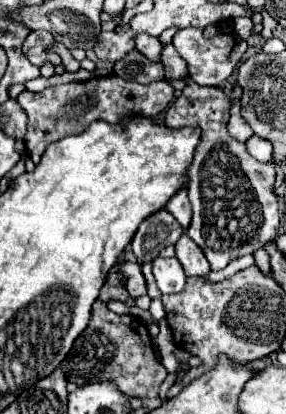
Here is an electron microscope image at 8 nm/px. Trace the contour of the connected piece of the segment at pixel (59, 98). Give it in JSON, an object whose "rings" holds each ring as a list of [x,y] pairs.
{"rings":[[[112,74],[112,76],[104,76],[104,78],[90,78],[86,82],[72,82],[72,84],[68,84],[66,92],[64,92],[64,84],[50,86],[38,94],[24,90],[16,98],[20,108],[28,116],[28,132],[26,132],[24,142],[26,142],[26,152],[34,164],[40,162],[48,144],[52,144],[64,136],[72,136],[72,134],[86,130],[88,124],[94,120],[106,120],[110,124],[116,124],[120,118],[134,116],[134,114],[144,114],[148,118],[156,118],[172,102],[174,90],[166,80],[142,86],[136,82],[128,84],[128,82],[122,82],[116,78],[118,76]]]}

